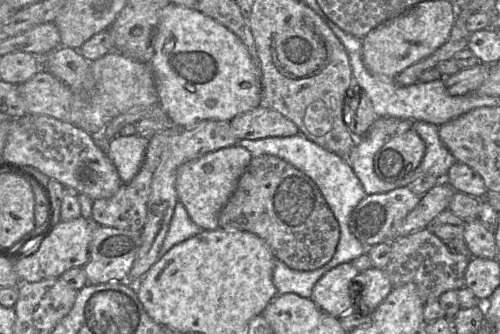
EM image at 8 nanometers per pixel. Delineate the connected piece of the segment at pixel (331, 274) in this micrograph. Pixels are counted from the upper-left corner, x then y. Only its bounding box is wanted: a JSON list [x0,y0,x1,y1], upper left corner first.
[310,262,361,317]

